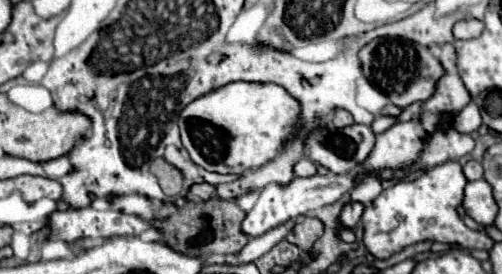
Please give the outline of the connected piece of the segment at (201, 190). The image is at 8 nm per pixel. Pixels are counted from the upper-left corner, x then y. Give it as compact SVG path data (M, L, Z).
M200 183L200 185L192 185L192 189L190 189L190 197L192 199L210 199L210 197L214 197L216 195L216 191L214 191L214 187L212 185L208 185L208 183Z

